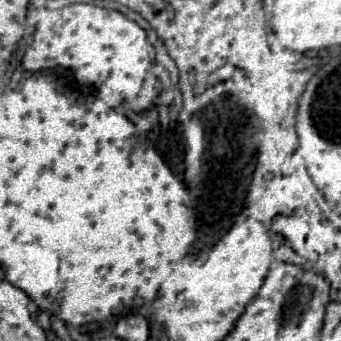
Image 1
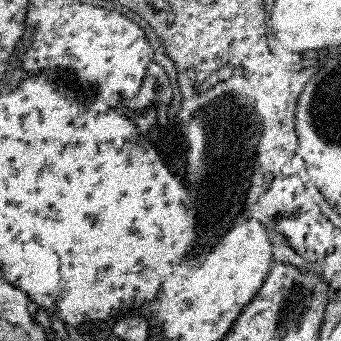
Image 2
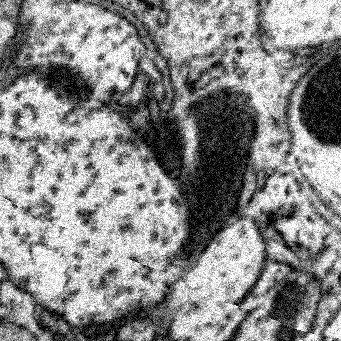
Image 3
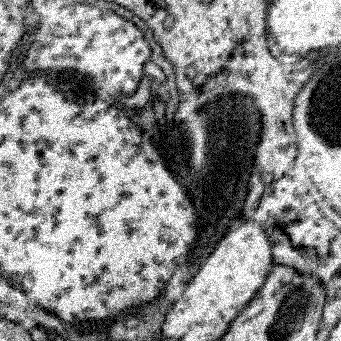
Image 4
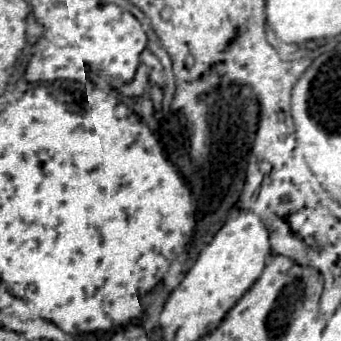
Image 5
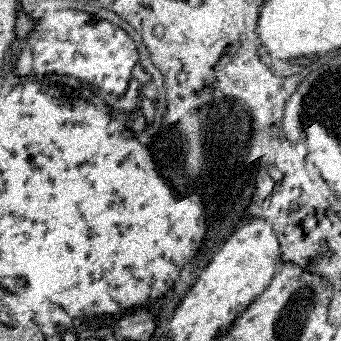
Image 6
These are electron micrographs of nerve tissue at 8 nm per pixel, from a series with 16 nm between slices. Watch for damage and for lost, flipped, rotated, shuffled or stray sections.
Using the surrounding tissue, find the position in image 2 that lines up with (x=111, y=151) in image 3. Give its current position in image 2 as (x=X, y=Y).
(x=118, y=154)

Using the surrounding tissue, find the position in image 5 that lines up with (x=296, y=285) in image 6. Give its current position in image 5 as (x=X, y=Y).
(x=285, y=279)

